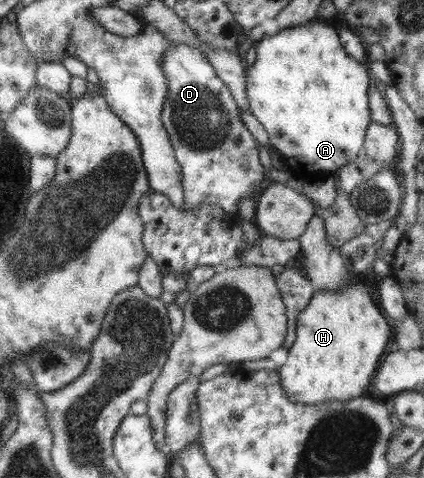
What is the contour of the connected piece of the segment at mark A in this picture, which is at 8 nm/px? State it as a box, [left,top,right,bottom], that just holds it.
[246,19,374,181]

